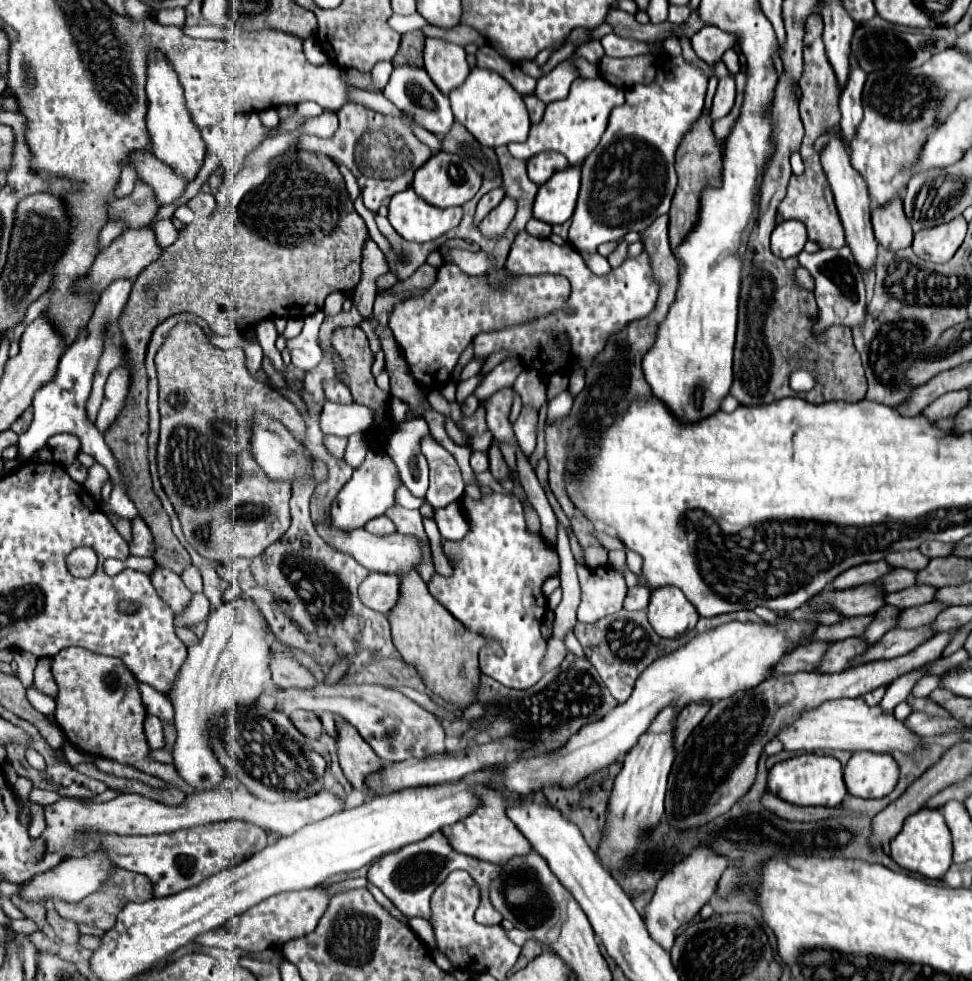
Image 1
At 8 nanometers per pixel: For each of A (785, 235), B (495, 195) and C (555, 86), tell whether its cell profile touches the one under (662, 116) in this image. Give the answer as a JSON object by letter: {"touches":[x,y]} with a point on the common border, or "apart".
{"A":"apart","B":"apart","C":"apart"}

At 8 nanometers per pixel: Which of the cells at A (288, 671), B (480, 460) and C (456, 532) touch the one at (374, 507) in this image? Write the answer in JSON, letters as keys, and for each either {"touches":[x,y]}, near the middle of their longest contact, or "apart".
{"A":"apart","B":"apart","C":"apart"}

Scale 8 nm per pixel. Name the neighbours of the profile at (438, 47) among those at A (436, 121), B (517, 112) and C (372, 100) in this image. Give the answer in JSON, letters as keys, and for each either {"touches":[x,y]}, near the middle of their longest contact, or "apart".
{"A":{"touches":[434,82]},"B":{"touches":[462,82]},"C":"apart"}

